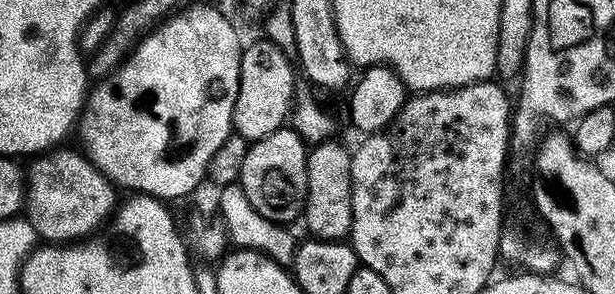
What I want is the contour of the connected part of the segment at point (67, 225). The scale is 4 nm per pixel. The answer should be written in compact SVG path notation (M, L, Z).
M56 147L36 156L29 165L25 219L35 228L36 238L47 243L79 243L108 224L117 208L116 186L90 157Z

